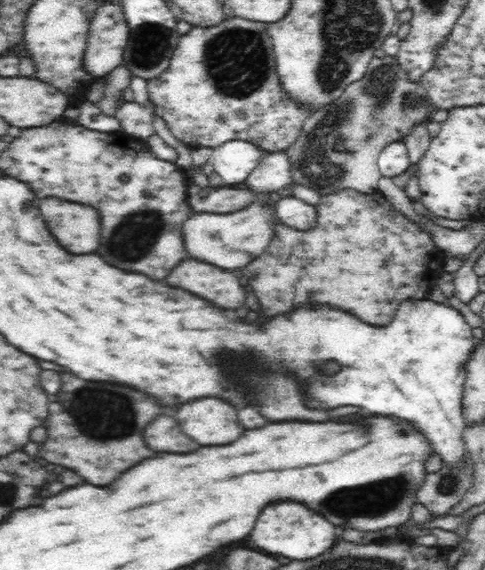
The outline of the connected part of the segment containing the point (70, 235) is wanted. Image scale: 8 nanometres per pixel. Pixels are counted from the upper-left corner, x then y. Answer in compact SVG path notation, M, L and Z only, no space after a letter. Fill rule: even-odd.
M40 199L40 211L50 223L56 239L70 253L92 253L100 245L101 214L94 207L66 203L60 199Z

